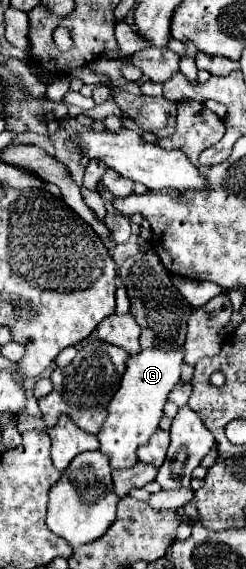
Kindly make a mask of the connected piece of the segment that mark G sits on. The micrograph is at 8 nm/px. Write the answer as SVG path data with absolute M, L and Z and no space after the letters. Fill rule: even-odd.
M151 347L141 349L137 355L131 355L127 359L127 369L123 373L121 385L117 393L113 395L111 403L107 405L107 419L103 423L103 429L99 431L99 443L101 451L109 453L111 467L123 469L137 463L137 447L145 445L149 437L157 431L159 421L163 417L163 405L167 403L169 391L179 383L181 379L181 365L185 359L185 347Z

